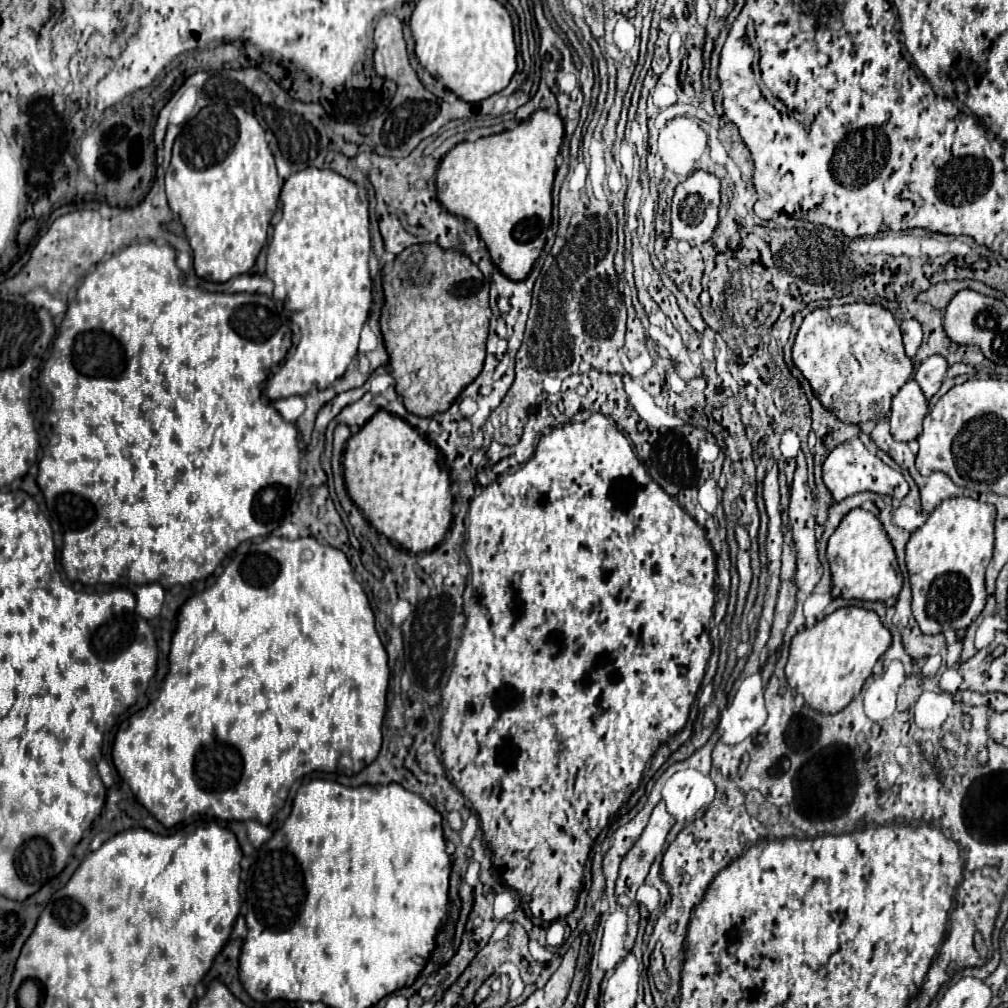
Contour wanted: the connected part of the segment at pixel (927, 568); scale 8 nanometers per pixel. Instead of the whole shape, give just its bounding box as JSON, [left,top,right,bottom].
[907,497,995,635]

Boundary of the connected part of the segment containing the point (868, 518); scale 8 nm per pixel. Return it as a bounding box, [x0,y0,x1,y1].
[827,507,903,601]

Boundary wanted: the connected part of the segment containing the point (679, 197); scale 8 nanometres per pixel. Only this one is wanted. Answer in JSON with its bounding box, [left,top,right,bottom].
[671,171,721,245]

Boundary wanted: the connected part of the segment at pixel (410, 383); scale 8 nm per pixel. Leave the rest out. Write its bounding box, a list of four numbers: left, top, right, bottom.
[381,243,491,417]

